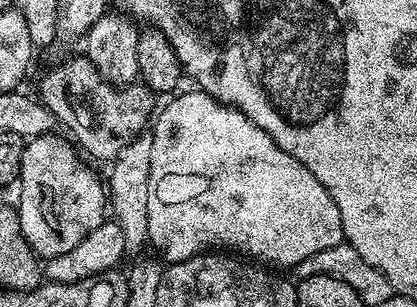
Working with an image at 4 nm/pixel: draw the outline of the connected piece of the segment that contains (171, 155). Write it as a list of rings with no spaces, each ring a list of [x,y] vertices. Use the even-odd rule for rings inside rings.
[[[201,90],[193,91],[186,92],[183,96],[175,95],[170,98],[175,98],[175,100],[168,101],[163,108],[161,105],[160,111],[152,120],[152,147],[150,149],[150,169],[148,170],[148,210],[146,211],[148,214],[146,239],[149,247],[154,247],[159,252],[157,255],[170,264],[209,253],[211,250],[233,250],[235,253],[243,252],[243,254],[238,254],[266,266],[274,266],[270,264],[293,266],[304,262],[304,258],[312,258],[312,254],[320,254],[320,250],[328,250],[332,246],[343,243],[340,210],[336,210],[336,202],[332,202],[332,198],[326,195],[326,191],[319,188],[317,182],[312,179],[309,172],[303,169],[301,164],[294,163],[292,154],[280,150],[280,146],[276,146],[276,142],[272,142],[272,138],[268,138],[268,134],[264,130],[260,130],[260,126],[256,126],[256,122],[252,122],[238,109],[231,108],[229,104],[221,104],[219,100]]]

